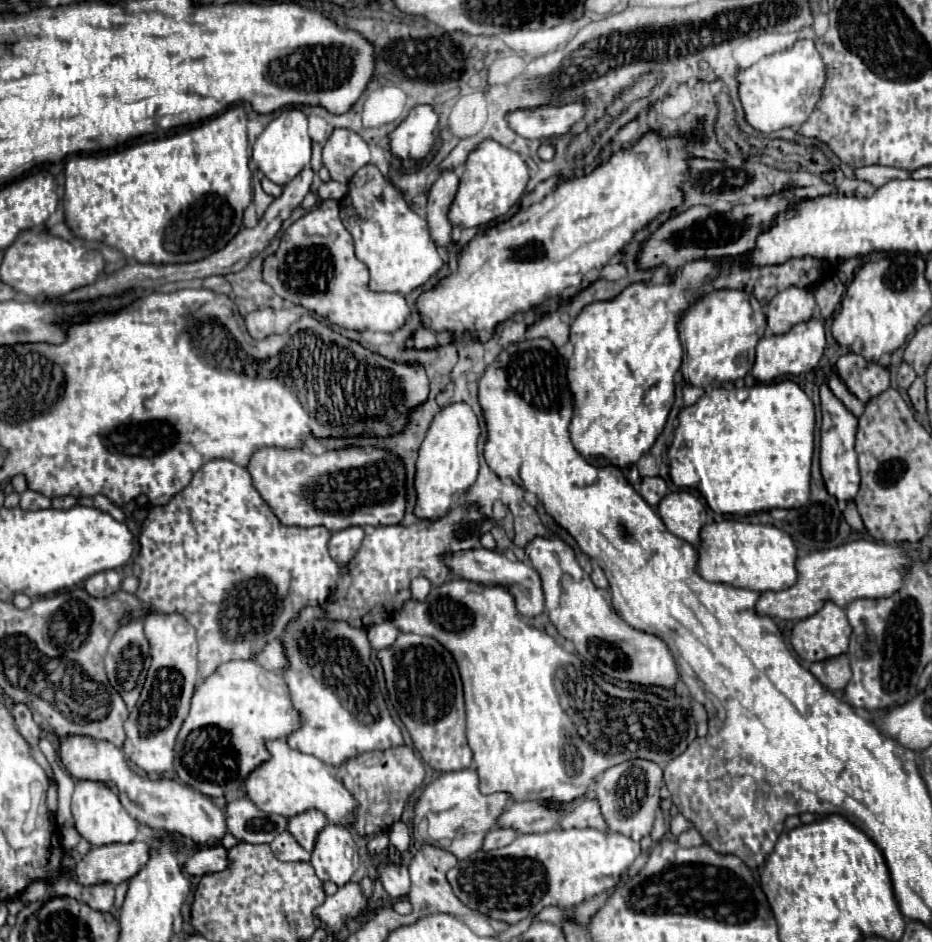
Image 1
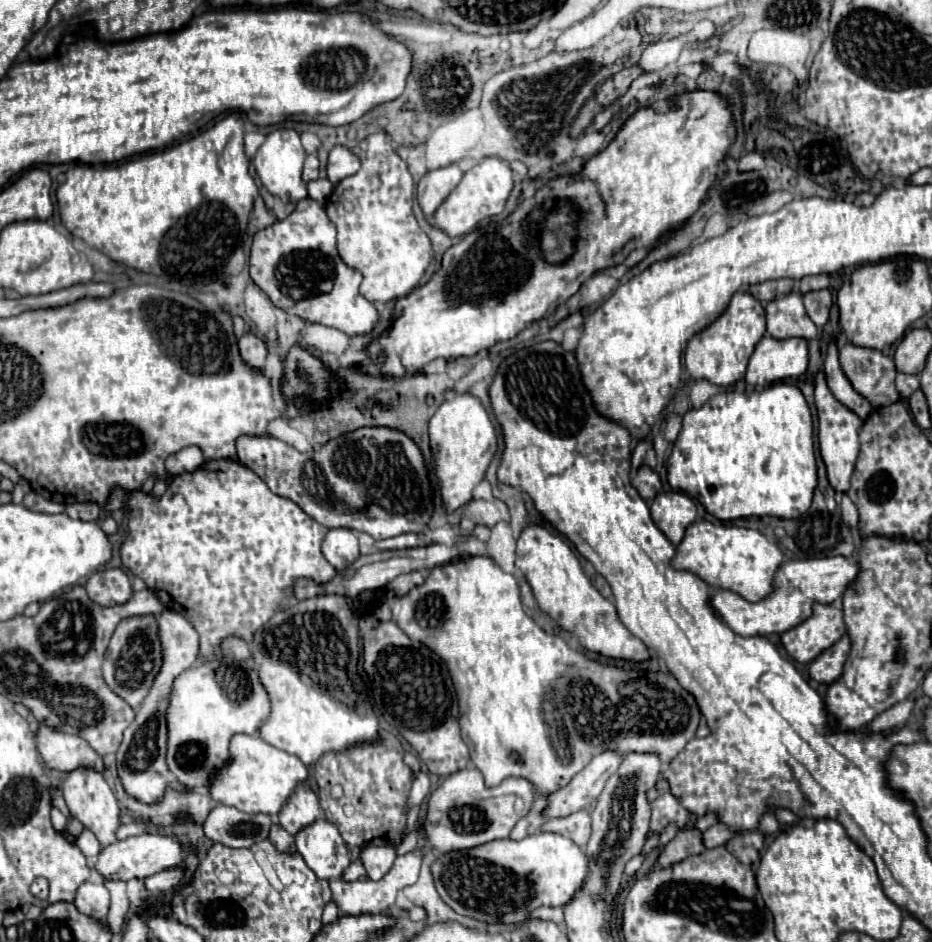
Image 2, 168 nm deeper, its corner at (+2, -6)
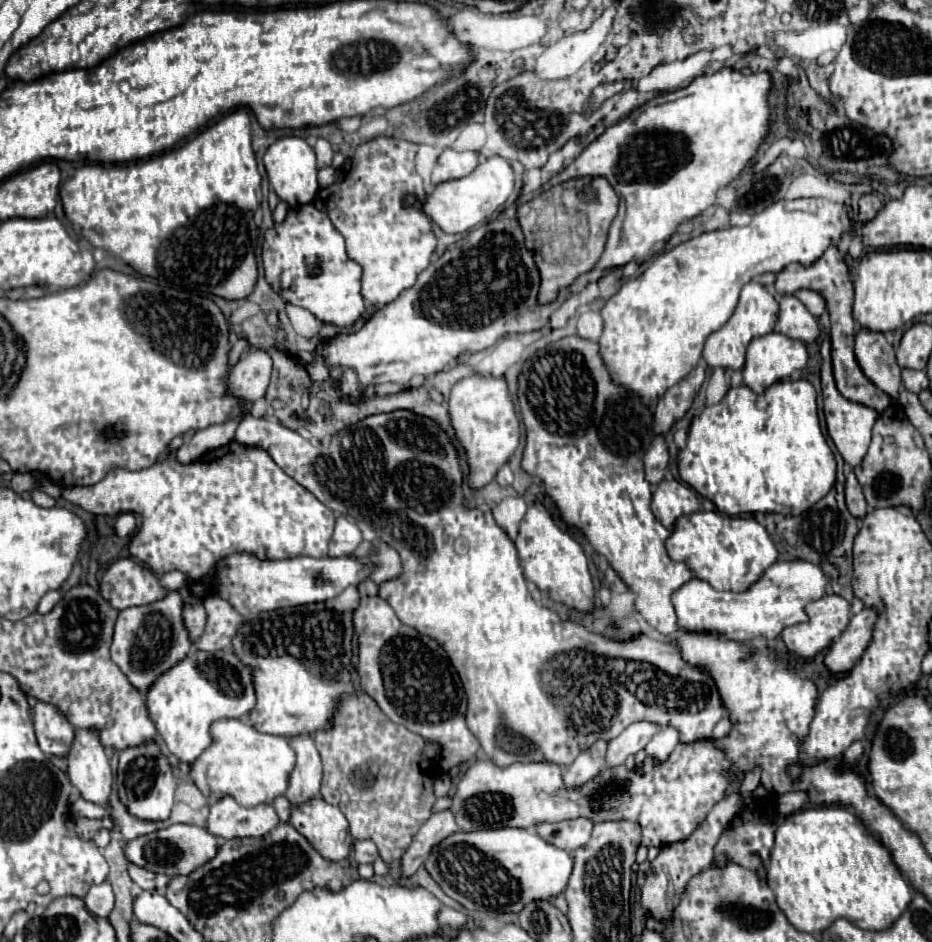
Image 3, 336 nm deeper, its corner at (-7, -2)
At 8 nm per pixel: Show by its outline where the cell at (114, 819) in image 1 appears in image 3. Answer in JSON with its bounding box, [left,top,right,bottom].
[67,730,113,806]

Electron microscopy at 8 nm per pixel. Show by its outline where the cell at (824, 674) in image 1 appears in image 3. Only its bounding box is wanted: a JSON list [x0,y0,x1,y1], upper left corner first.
[825,608,875,672]

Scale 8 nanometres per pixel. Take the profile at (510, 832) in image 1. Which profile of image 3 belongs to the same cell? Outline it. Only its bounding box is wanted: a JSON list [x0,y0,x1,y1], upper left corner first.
[563,740,607,788]

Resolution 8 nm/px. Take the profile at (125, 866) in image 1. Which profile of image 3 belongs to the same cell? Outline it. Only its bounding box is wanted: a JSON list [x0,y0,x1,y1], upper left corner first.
[125,824,219,876]

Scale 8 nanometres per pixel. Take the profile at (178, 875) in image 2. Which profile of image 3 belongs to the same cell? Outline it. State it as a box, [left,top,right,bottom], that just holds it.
[127,862,169,890]

